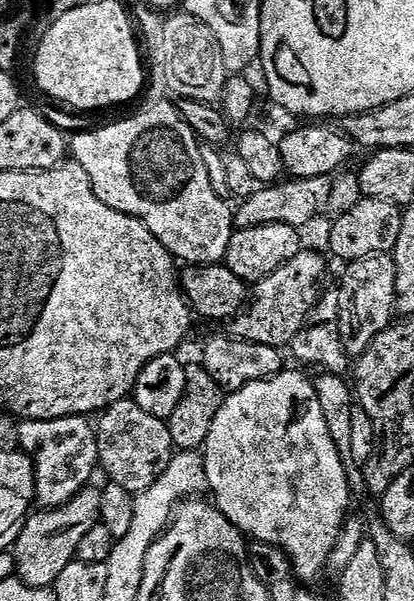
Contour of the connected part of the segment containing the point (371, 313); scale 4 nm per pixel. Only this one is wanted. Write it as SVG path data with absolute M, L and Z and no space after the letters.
M391 255L371 256L351 261L347 265L344 277L340 280L338 295L340 298L340 329L342 346L349 357L360 356L393 323L397 315L394 298L394 262Z

